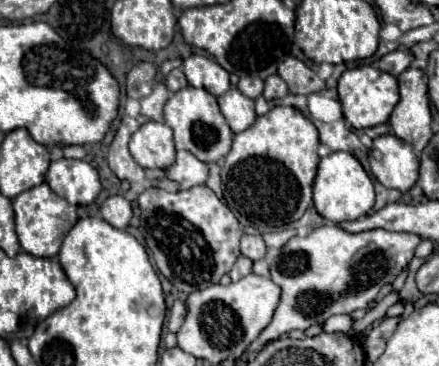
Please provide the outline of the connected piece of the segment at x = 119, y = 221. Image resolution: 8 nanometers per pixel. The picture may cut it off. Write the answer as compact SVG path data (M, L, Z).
M112 195L112 197L108 197L108 199L102 203L100 215L102 215L102 219L106 219L112 227L116 227L116 229L126 229L134 213L132 213L130 201L126 201L122 195Z

